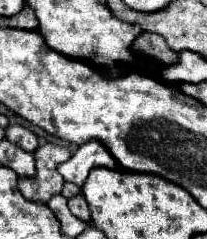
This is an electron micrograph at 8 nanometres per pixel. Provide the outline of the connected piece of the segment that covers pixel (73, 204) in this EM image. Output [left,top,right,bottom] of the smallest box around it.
[69,194,89,222]

